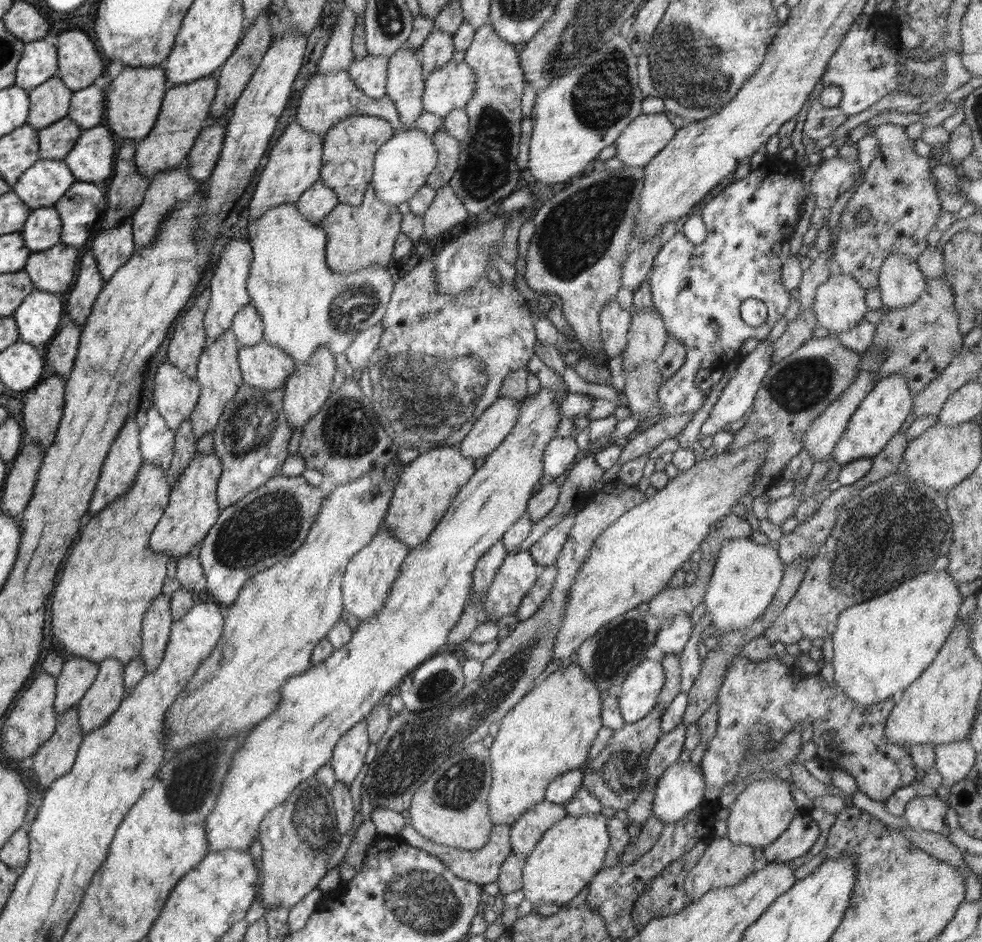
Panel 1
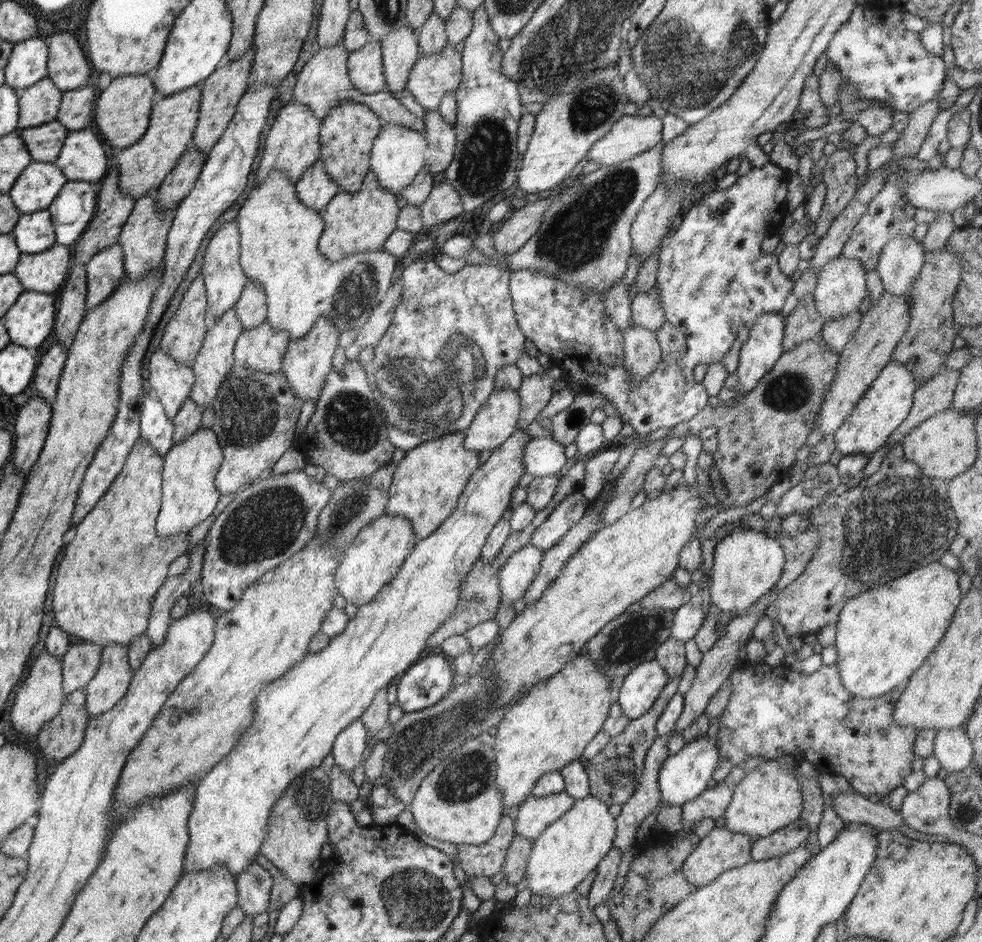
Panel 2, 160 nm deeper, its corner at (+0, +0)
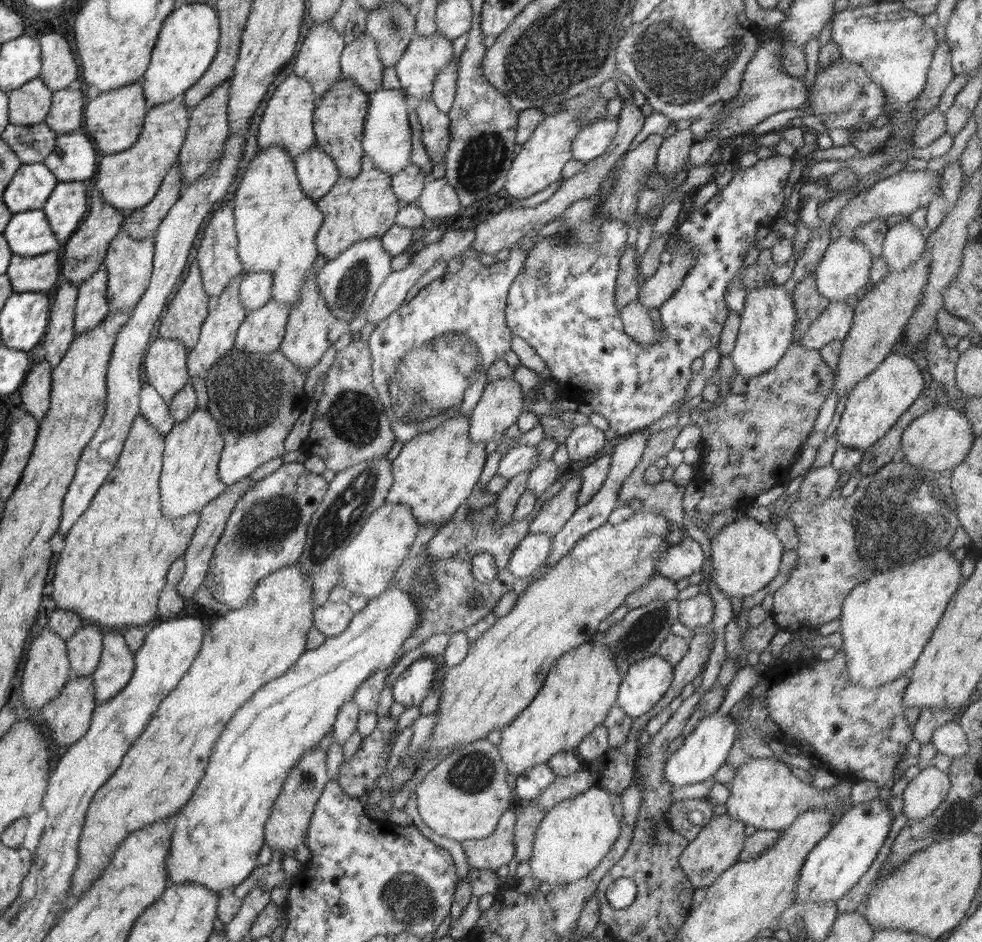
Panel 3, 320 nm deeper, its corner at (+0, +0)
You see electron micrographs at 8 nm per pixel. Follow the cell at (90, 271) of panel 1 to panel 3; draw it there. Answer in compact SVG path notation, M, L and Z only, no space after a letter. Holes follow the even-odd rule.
M64 280L56 290L49 310L48 328L44 335L44 355L52 367L55 367L66 354L68 347L74 342L73 329L78 286Z

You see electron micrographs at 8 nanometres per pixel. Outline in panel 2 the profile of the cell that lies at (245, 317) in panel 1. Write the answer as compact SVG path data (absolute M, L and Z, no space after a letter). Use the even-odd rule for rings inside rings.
M248 280L234 307L244 329L260 326L267 318L266 293L259 284Z

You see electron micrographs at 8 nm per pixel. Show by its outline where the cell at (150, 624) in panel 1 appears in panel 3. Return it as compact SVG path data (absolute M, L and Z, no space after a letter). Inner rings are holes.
M250 477L238 480L238 482L232 484L232 486L226 487L225 491L222 494L219 494L213 501L208 502L204 510L199 514L200 521L198 522L198 526L194 531L192 540L190 541L189 547L184 556L185 571L182 578L175 586L175 589L181 597L190 597L197 592L199 588L204 586L204 580L209 572L209 564L212 560L215 546L222 536L226 521L228 521L230 513L232 513L232 510L236 507L236 503L253 485Z

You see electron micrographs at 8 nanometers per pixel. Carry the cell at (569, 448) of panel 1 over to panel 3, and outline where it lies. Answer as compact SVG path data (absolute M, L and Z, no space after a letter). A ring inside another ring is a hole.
M514 446L500 460L496 474L508 480L513 476L520 475L524 471L530 471L538 466L543 460L540 459L538 446Z

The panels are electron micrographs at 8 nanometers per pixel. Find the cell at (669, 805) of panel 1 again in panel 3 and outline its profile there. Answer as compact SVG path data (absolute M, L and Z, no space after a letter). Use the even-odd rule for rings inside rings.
M718 710L704 715L693 731L685 737L682 746L667 757L664 772L672 788L698 784L712 778L718 768L725 764L736 735L737 726L729 714L725 715Z

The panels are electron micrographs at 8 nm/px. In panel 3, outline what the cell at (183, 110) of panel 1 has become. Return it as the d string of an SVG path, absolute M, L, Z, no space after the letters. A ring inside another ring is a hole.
M183 95L170 102L159 104L145 114L139 139L126 150L103 155L97 162L94 188L100 191L104 202L111 204L124 214L140 210L150 202L168 171L178 160L189 125L189 112L183 103Z

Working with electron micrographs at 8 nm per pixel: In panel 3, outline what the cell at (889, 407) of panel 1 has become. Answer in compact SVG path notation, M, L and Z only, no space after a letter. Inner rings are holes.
M890 352L878 365L878 368L864 377L864 380L860 380L856 384L856 388L847 396L846 408L842 416L840 416L840 423L836 430L838 444L862 452L872 447L872 444L876 444L882 436L886 436L888 430L896 424L896 420L899 420L900 416L922 394L926 381L923 378L922 364L915 362L909 357Z

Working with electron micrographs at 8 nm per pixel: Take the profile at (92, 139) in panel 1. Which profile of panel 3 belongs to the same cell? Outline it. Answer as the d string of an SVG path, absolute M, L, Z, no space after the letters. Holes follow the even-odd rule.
M59 133L53 151L43 163L59 182L85 181L95 175L99 154L88 135Z

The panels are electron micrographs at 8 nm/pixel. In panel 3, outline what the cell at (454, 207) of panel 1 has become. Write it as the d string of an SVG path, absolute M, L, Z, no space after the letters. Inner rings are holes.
M444 177L426 182L416 204L423 210L425 218L432 220L452 216L462 209L454 187Z

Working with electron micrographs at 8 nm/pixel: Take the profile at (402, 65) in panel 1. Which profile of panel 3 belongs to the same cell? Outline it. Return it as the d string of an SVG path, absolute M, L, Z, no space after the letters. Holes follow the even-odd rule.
M394 1L368 11L366 20L366 35L376 42L384 68L394 69L417 34L413 11L400 1Z

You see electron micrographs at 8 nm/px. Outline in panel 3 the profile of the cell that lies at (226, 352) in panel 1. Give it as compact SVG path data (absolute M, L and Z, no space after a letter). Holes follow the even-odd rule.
M244 268L235 279L230 280L220 293L220 296L217 296L216 300L210 301L207 319L202 323L198 342L187 354L187 369L190 378L196 377L204 379L208 369L221 356L224 356L229 350L234 348L237 330L240 328L240 324L242 324L242 321L247 315L247 310L239 299L239 286L247 272L248 271Z

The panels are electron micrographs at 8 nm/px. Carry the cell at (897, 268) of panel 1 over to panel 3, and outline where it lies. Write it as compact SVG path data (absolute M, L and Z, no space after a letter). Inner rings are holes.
M902 220L887 230L881 256L886 261L889 272L901 271L912 266L926 246L925 232L910 220Z

